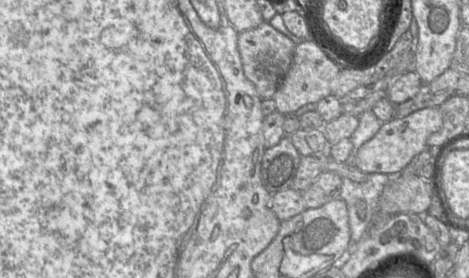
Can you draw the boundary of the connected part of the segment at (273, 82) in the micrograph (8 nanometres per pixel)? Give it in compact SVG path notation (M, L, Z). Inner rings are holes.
M263 22L238 34L238 50L245 76L254 84L261 99L273 98L288 72L296 44L283 33Z

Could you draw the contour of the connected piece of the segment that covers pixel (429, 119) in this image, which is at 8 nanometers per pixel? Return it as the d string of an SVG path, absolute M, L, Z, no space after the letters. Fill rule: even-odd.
M427 107L427 108L417 110L415 112L409 114L408 116L403 117L403 118L392 118L390 121L382 123L381 128L374 135L374 137L372 137L369 141L364 143L359 148L359 150L355 153L355 155L354 155L354 147L353 147L352 159L348 162L352 162L357 168L359 168L360 170L362 170L363 172L368 173L368 174L383 173L383 174L388 174L389 176L397 176L403 171L403 169L411 162L411 160L416 155L418 155L419 153L421 153L422 151L424 151L427 148L428 138L430 137L431 134L437 132L442 127L442 124L443 124L443 118L442 118L442 114L441 114L439 107Z

